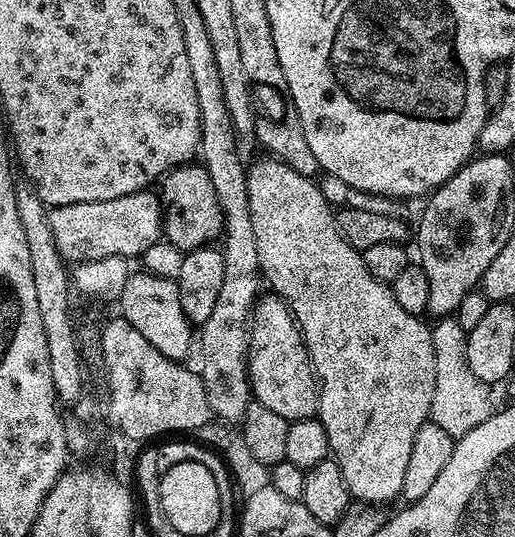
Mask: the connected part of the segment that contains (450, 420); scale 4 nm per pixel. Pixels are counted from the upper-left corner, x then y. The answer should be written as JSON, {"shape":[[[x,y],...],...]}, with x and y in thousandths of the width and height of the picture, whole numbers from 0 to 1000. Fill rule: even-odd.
{"shape":[[[874,587],[839,600],[833,615],[837,639],[845,646],[845,728],[837,743],[833,773],[839,784],[868,810],[891,816],[907,810],[907,803],[922,803],[922,795],[944,790],[959,775],[959,726],[915,683],[903,667],[903,629],[907,622],[891,609],[885,588]]]}

